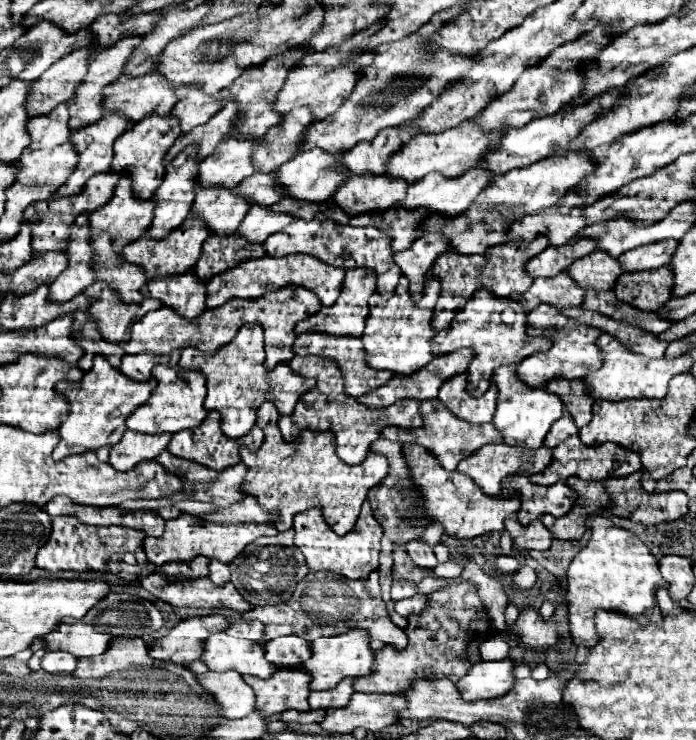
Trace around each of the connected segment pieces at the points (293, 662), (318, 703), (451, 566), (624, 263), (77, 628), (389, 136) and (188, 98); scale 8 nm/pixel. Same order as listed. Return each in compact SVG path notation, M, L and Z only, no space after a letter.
M297 635L277 637L265 643L265 659L275 667L297 667L311 657L311 647Z
M343 679L335 689L311 691L307 701L311 709L341 709L343 705L347 705L351 693L353 693L353 679Z
M453 557L453 559L449 559L447 563L437 565L437 567L433 569L433 573L435 573L437 577L457 577L457 575L461 575L463 565L459 565L459 559L461 559L461 557Z
M659 241L655 245L643 245L639 249L631 249L623 253L617 261L623 273L637 273L637 271L651 271L667 265L667 257L675 253L677 241Z
M63 617L45 637L45 651L67 651L75 657L99 655L107 649L107 635L95 631L89 623Z
M383 129L373 141L357 143L351 151L343 153L341 165L355 175L375 175L383 173L383 157L391 153L391 149L399 149L403 141L409 141L413 137L411 129Z
M187 85L179 89L177 97L179 101L173 105L171 115L179 119L181 135L187 135L193 127L207 123L209 117L215 115L227 103L207 97L207 93L203 93L203 89L195 89L195 85Z

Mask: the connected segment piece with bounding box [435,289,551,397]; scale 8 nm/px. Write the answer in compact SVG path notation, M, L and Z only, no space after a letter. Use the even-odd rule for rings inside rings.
M485 289L477 291L473 295L473 299L453 317L445 341L435 347L435 355L453 353L459 347L469 347L473 351L475 357L473 357L473 361L467 367L467 391L473 397L481 397L487 391L489 377L491 377L493 369L503 367L503 365L511 365L511 363L519 363L519 361L531 357L533 353L547 351L551 347L551 341L547 341L547 337L531 337L531 335L527 335L525 333L525 321L523 321L523 325L519 325L519 323L505 323L501 319L501 315L507 309L511 309L507 299L493 297ZM481 381L487 381L487 385L485 383L479 385Z

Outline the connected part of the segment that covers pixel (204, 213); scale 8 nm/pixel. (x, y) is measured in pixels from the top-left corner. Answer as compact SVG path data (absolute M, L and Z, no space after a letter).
M199 189L191 217L201 219L213 235L233 235L239 221L247 215L247 201L239 201L231 189Z

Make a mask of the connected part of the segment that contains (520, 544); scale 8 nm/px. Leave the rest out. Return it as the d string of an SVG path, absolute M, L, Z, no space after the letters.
M509 517L505 521L505 529L509 531L513 539L513 549L517 551L545 551L551 547L551 533L547 533L545 525L541 521L533 521L527 527L521 527L515 517Z

